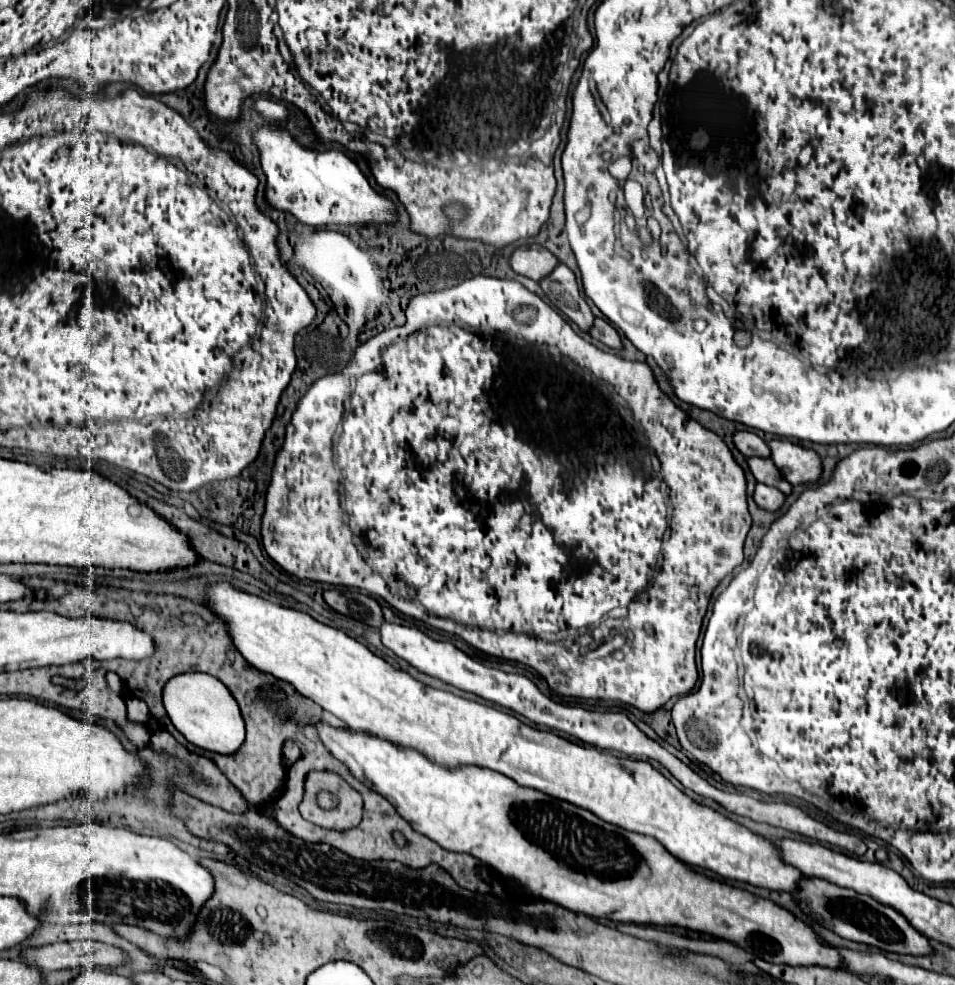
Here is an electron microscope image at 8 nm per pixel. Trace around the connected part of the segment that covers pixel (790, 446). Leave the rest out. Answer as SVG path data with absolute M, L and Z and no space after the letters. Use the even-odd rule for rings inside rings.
M773 439L769 441L769 447L771 459L791 485L815 483L821 477L821 457L813 449L805 449L785 439Z

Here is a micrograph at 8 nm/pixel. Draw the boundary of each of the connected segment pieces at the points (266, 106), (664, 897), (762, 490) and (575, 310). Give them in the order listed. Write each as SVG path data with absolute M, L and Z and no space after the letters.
M257 99L255 109L263 115L263 127L255 133L255 143L261 151L261 167L267 175L265 185L265 199L271 207L289 211L303 219L301 223L307 225L329 225L329 223L343 223L343 225L373 225L373 223L393 223L397 221L397 211L393 203L375 193L369 187L369 181L359 171L355 161L351 161L341 151L311 151L301 147L287 131L269 127L271 121L287 119L289 111L275 101Z
M325 723L317 725L317 729L321 741L333 753L333 757L343 761L369 789L375 789L391 805L395 805L397 813L407 819L415 831L427 835L447 851L469 853L505 877L517 879L539 899L595 919L637 925L675 925L707 933L715 939L731 941L737 947L775 965L823 965L827 969L839 969L839 953L835 953L827 941L823 941L793 913L769 899L697 873L687 863L671 855L653 837L619 829L617 825L599 819L587 809L549 797L537 789L525 789L513 779L507 779L505 775L499 775L491 769L463 767L457 771L447 771L427 761L427 757L415 749L397 747L361 731L347 733L345 729L333 729Z
M757 483L757 489L755 489L755 495L753 495L755 503L759 507L763 507L765 511L777 511L783 503L785 503L785 495L775 489L775 487L767 487L763 483Z
M563 263L557 265L551 275L547 275L545 279L539 281L539 285L545 291L545 295L549 297L549 301L561 313L565 313L573 323L577 323L581 331L585 331L585 333L591 331L595 315L591 313L585 297L579 291L575 273L567 265L563 265Z

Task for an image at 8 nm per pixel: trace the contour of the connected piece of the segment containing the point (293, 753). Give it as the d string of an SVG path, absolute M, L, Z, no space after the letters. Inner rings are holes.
M287 741L283 747L283 756L286 760L286 765L289 768L297 759L301 757L300 747L293 741Z

